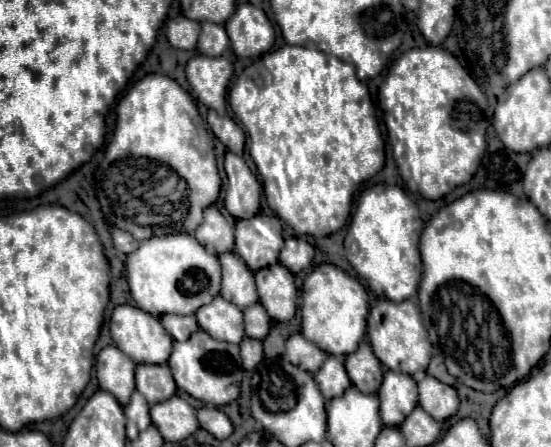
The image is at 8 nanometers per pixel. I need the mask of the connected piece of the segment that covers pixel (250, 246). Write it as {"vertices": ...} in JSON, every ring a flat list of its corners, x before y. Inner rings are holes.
{"vertices":[[256,215,236,223,236,253,252,271,278,263,278,253,284,245,282,221,274,215]]}

